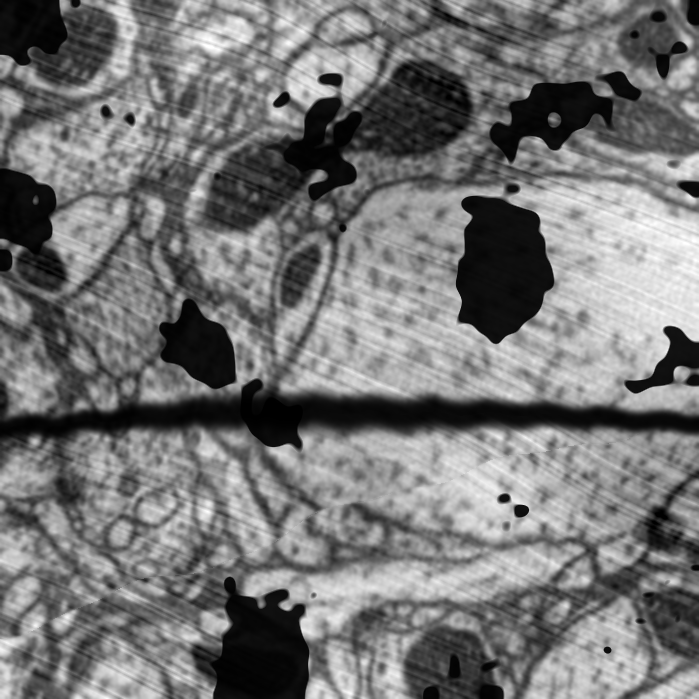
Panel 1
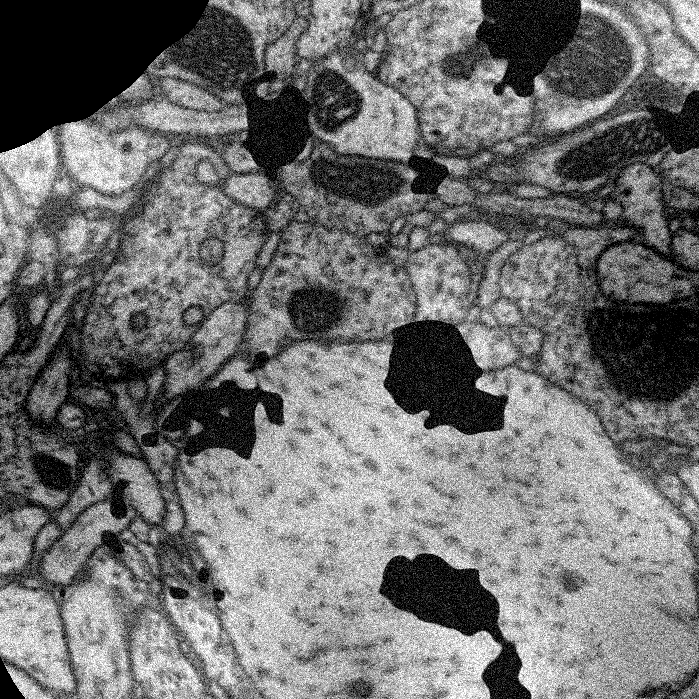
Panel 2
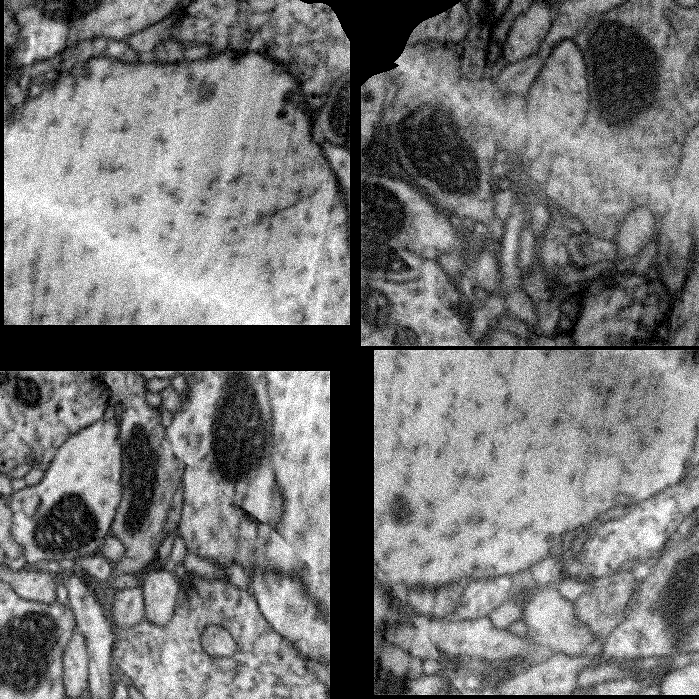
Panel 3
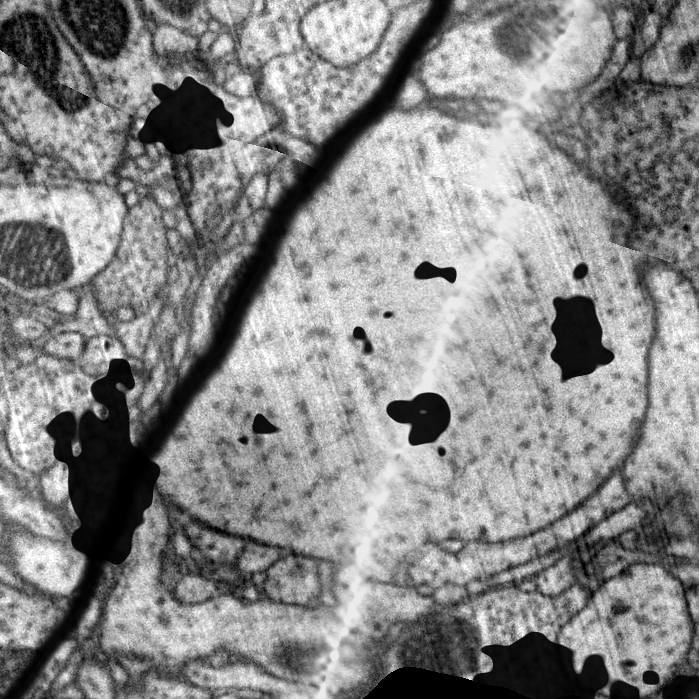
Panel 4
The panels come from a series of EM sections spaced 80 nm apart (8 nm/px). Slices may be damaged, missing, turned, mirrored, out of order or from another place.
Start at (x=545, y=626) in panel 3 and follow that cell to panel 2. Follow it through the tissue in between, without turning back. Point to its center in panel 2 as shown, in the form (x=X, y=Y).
(x=99, y=523)

